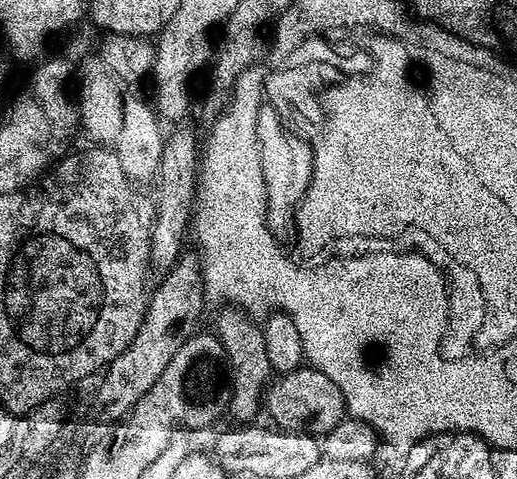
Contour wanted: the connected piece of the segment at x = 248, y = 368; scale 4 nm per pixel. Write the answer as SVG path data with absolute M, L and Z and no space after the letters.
M226 306L226 308L219 312L216 320L216 328L214 327L215 335L219 336L222 341L224 349L228 351L228 362L230 367L229 377L229 399L228 399L228 414L233 417L235 423L250 424L257 414L258 410L262 408L264 400L264 387L269 383L272 376L270 360L266 353L266 342L263 329L254 324L249 315L246 315L241 309L234 306Z

